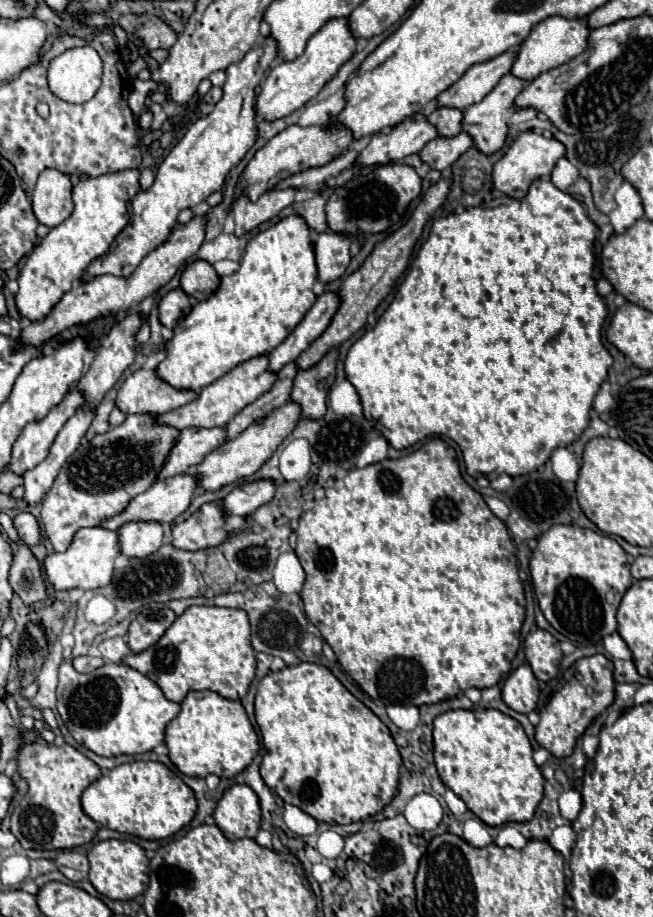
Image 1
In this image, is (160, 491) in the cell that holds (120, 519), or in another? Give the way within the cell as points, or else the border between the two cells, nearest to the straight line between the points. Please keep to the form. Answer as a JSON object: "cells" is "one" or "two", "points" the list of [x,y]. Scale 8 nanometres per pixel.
{"cells":"one","points":[[149,513]]}

